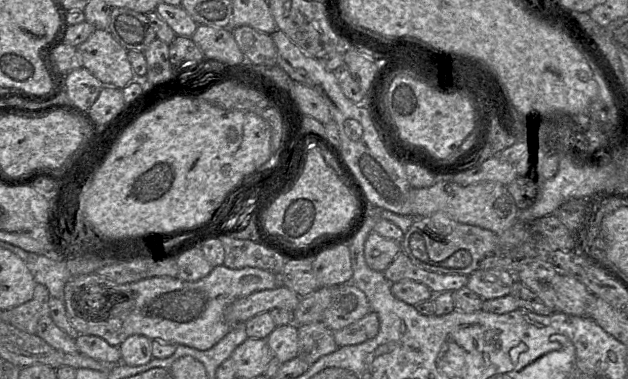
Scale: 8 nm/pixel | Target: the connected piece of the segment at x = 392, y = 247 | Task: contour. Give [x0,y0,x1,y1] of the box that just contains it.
[364,231,400,272]

